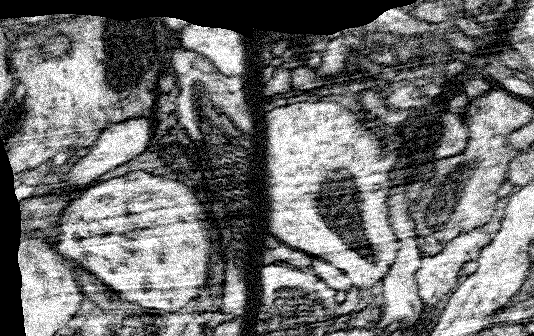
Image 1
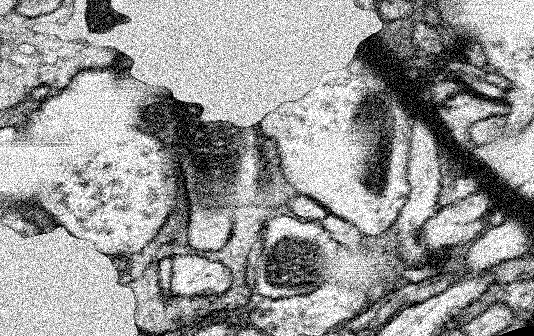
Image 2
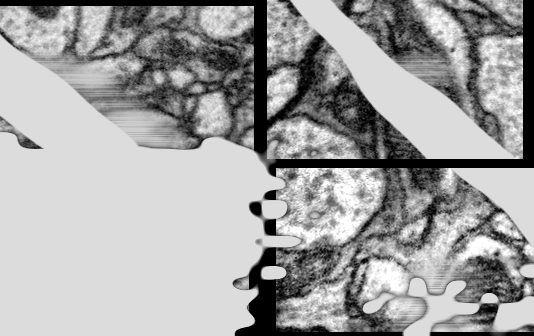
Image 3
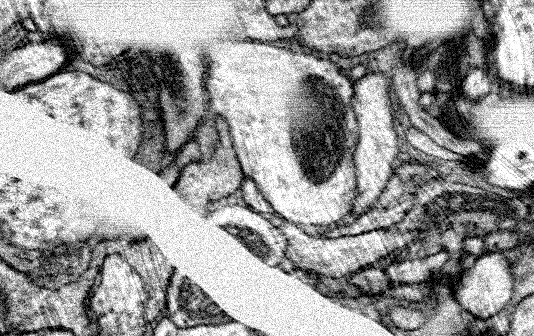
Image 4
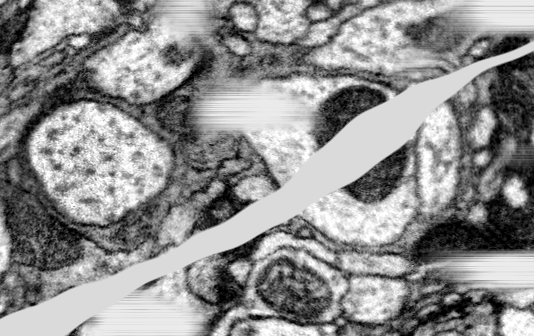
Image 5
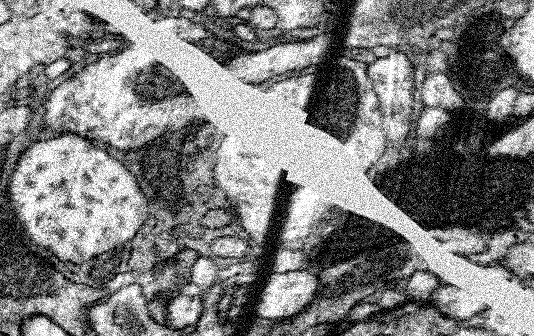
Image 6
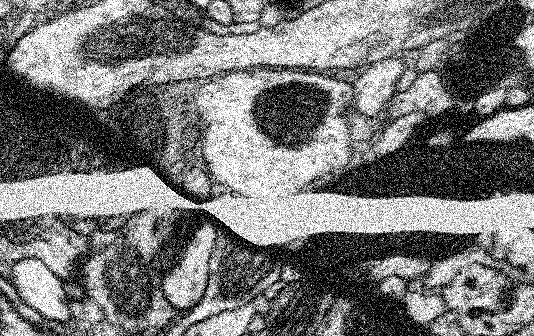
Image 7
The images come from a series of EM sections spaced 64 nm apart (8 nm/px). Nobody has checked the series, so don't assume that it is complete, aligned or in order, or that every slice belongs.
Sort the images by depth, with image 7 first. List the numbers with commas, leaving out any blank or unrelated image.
7, 6, 5, 4, 3, 2, 1

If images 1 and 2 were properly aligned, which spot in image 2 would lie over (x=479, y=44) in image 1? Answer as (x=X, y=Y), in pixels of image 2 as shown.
(x=449, y=48)

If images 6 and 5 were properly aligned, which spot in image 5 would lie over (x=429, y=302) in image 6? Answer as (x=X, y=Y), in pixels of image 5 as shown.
(x=485, y=295)

